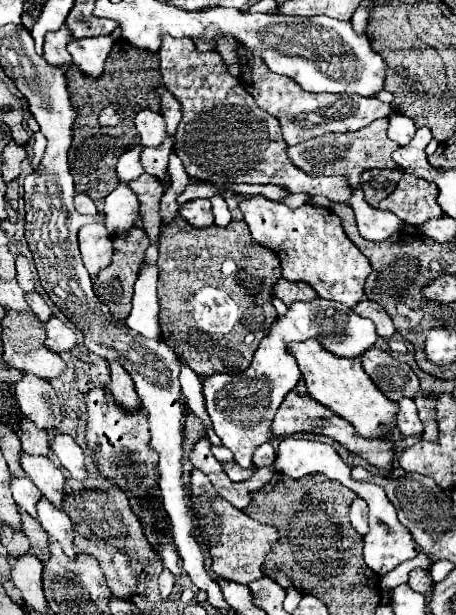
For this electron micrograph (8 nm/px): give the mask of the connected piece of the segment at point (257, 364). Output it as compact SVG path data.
M316 298L310 302L294 302L284 316L278 316L270 332L262 338L254 360L248 370L240 374L212 374L202 378L202 392L206 400L206 412L212 420L214 432L220 436L222 444L232 450L234 460L242 468L250 468L254 450L270 440L270 424L284 396L298 384L300 370L296 360L286 354L286 344L292 340L318 338L324 348L340 356L360 356L370 346L376 344L376 330L372 320L356 316L348 306Z

